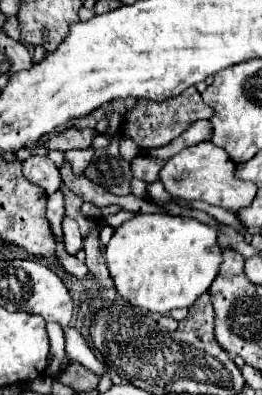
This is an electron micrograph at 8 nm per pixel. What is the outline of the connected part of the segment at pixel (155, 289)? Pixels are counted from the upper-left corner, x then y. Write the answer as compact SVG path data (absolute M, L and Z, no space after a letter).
M135 215L115 229L111 241L107 243L107 267L115 281L117 293L133 307L169 315L175 307L191 307L213 283L221 265L221 247L217 245L217 233L213 227L199 223L191 217L181 215Z

